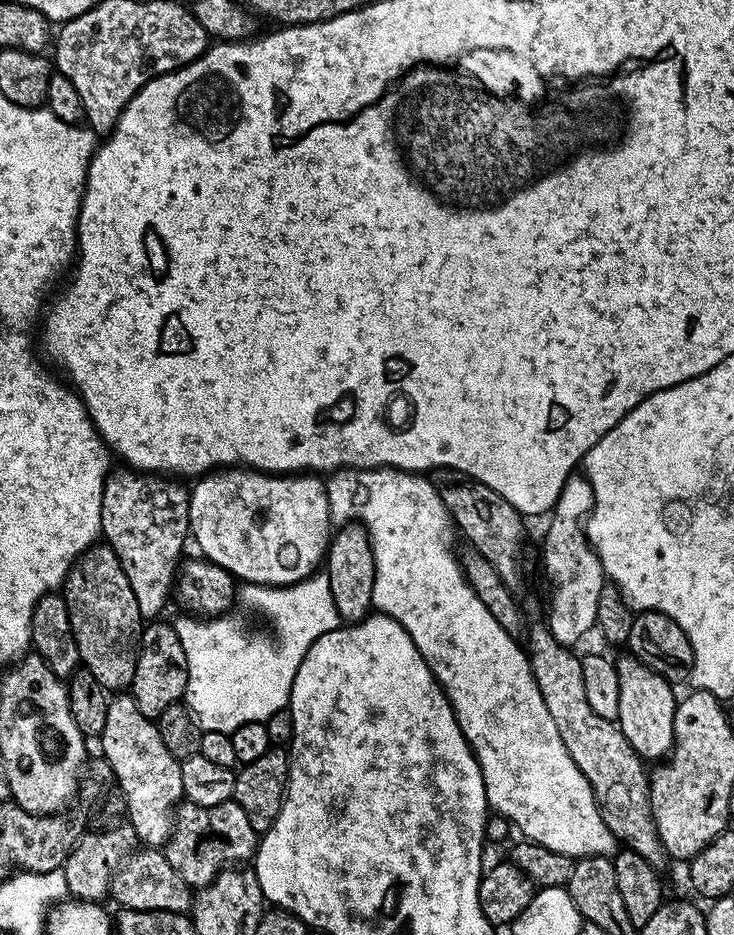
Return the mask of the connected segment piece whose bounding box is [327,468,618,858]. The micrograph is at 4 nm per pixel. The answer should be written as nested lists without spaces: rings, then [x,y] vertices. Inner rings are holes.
[[[338,468],[331,473],[327,489],[328,515],[331,523],[336,526],[348,526],[353,522],[359,522],[364,531],[368,533],[372,543],[374,566],[376,567],[374,590],[372,591],[372,603],[375,611],[394,618],[408,631],[414,646],[420,651],[422,658],[430,666],[432,677],[443,688],[444,695],[452,703],[452,712],[456,716],[458,726],[462,730],[466,742],[472,747],[472,753],[476,755],[476,760],[480,764],[480,773],[486,786],[489,809],[511,822],[515,827],[517,824],[524,831],[523,835],[527,839],[531,840],[533,844],[546,846],[546,850],[554,850],[558,854],[573,858],[582,856],[615,857],[618,851],[616,836],[610,830],[610,826],[606,826],[606,822],[596,805],[594,790],[590,786],[590,782],[582,774],[582,770],[578,770],[578,766],[574,766],[574,758],[570,758],[570,754],[554,726],[554,718],[550,718],[550,710],[546,710],[546,702],[542,702],[542,694],[538,690],[538,682],[532,673],[531,659],[526,655],[525,649],[521,645],[520,648],[516,645],[519,644],[517,637],[506,634],[506,630],[502,630],[502,626],[498,626],[498,621],[495,620],[494,614],[490,614],[490,610],[486,610],[486,606],[482,606],[482,598],[478,598],[478,594],[474,594],[470,582],[464,577],[461,561],[458,556],[452,553],[454,525],[452,516],[448,513],[448,508],[442,502],[439,488],[427,475],[403,472],[397,468]]]

